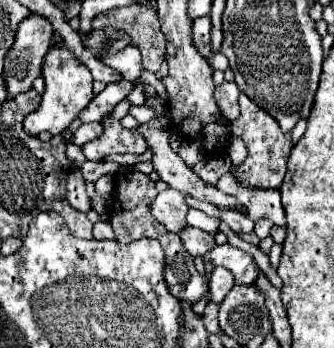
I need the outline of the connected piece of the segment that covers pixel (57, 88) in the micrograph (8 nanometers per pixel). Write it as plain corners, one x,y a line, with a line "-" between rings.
51,47
51,51
45,57
45,63
43,63
43,79
45,79
43,101
37,107
37,111
27,115
23,121
25,131
33,137
43,131
47,131
51,135
63,133
93,99
93,91
91,91
93,77
89,73
89,69
85,65
81,65
77,61
77,57
73,57
67,51
67,47

